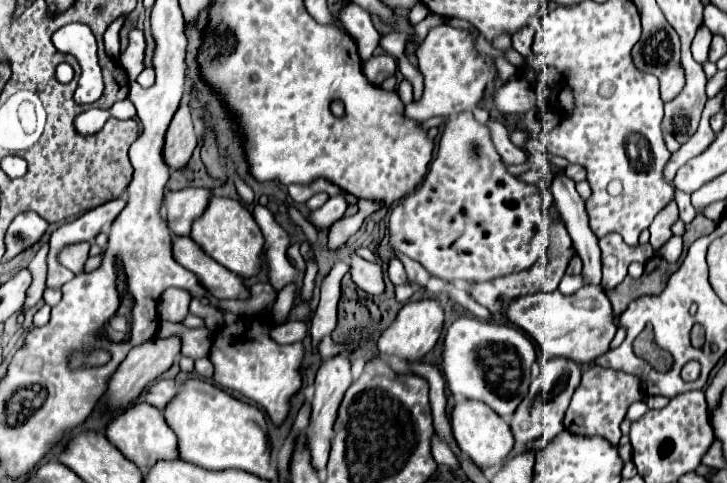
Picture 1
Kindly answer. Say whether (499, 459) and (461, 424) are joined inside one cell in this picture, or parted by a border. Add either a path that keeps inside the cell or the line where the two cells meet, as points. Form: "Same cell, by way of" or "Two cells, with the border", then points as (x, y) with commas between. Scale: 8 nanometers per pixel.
Same cell, by way of (474, 449)

